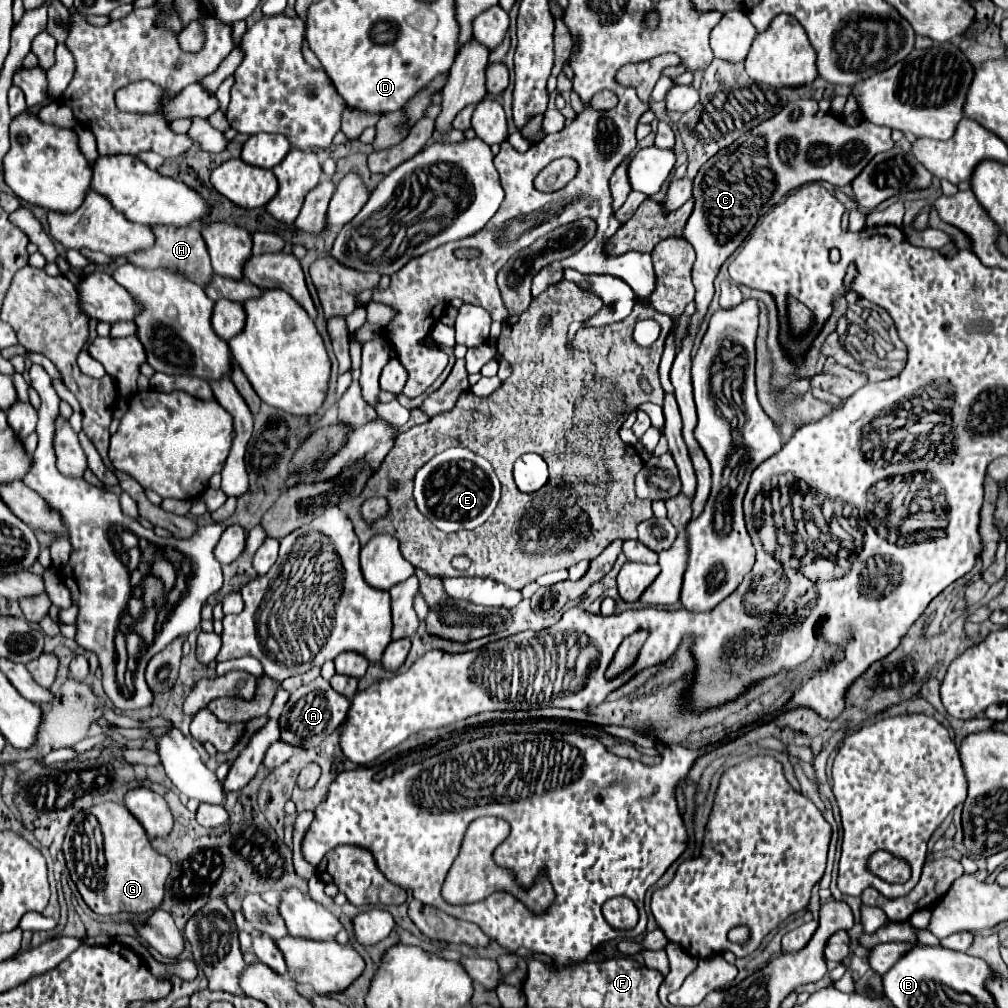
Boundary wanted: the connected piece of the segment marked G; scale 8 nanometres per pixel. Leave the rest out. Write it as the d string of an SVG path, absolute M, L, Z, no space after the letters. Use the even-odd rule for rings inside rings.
M103 802L81 812L79 818L73 816L65 834L63 856L85 904L97 914L139 914L157 908L171 870L169 858L153 850L139 820L117 802ZM89 814L95 816L95 822L85 820ZM97 858L105 858L105 862L99 864Z

